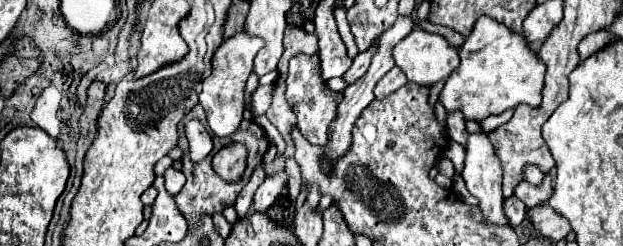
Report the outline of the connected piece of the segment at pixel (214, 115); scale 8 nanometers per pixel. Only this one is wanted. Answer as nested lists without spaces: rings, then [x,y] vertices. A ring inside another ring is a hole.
[[[239,31],[233,37],[225,39],[213,53],[211,75],[203,81],[203,89],[199,93],[199,103],[207,113],[207,125],[213,135],[229,137],[239,127],[245,109],[245,83],[253,71],[253,57],[261,47],[261,37],[253,37],[245,31]]]

